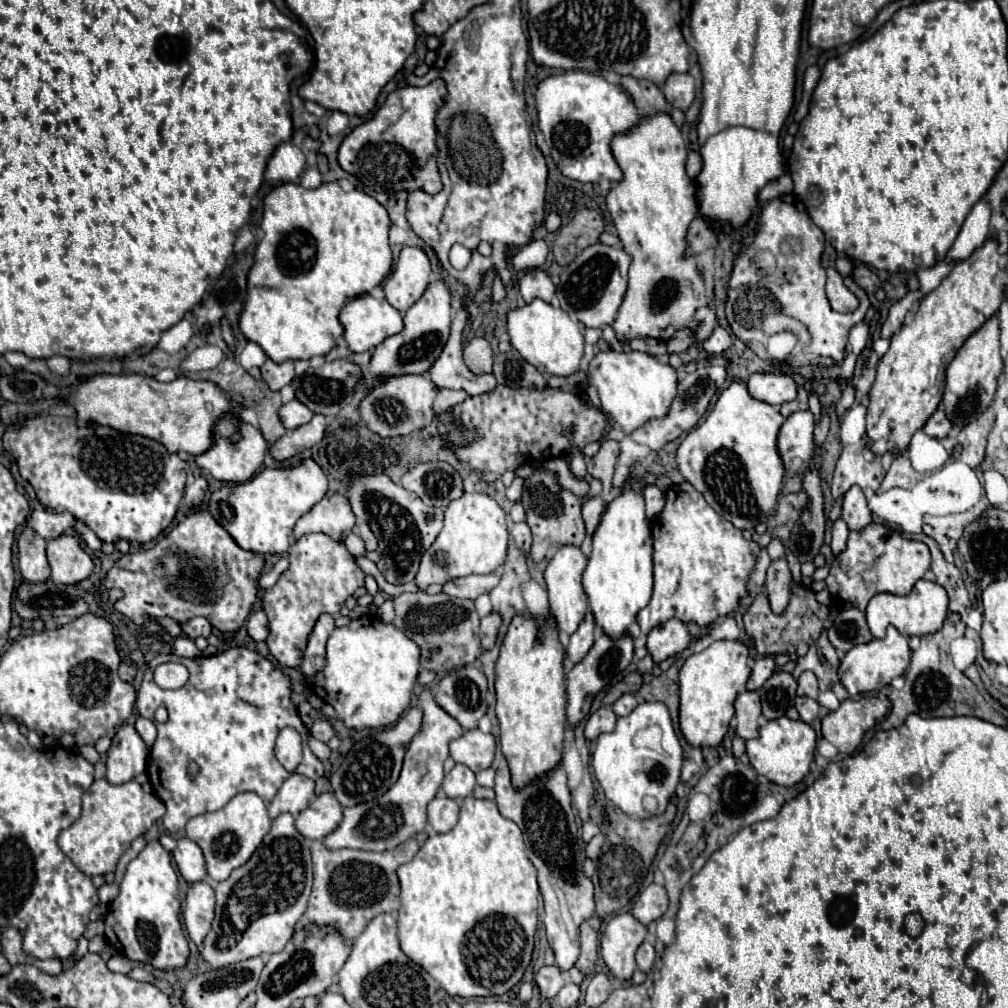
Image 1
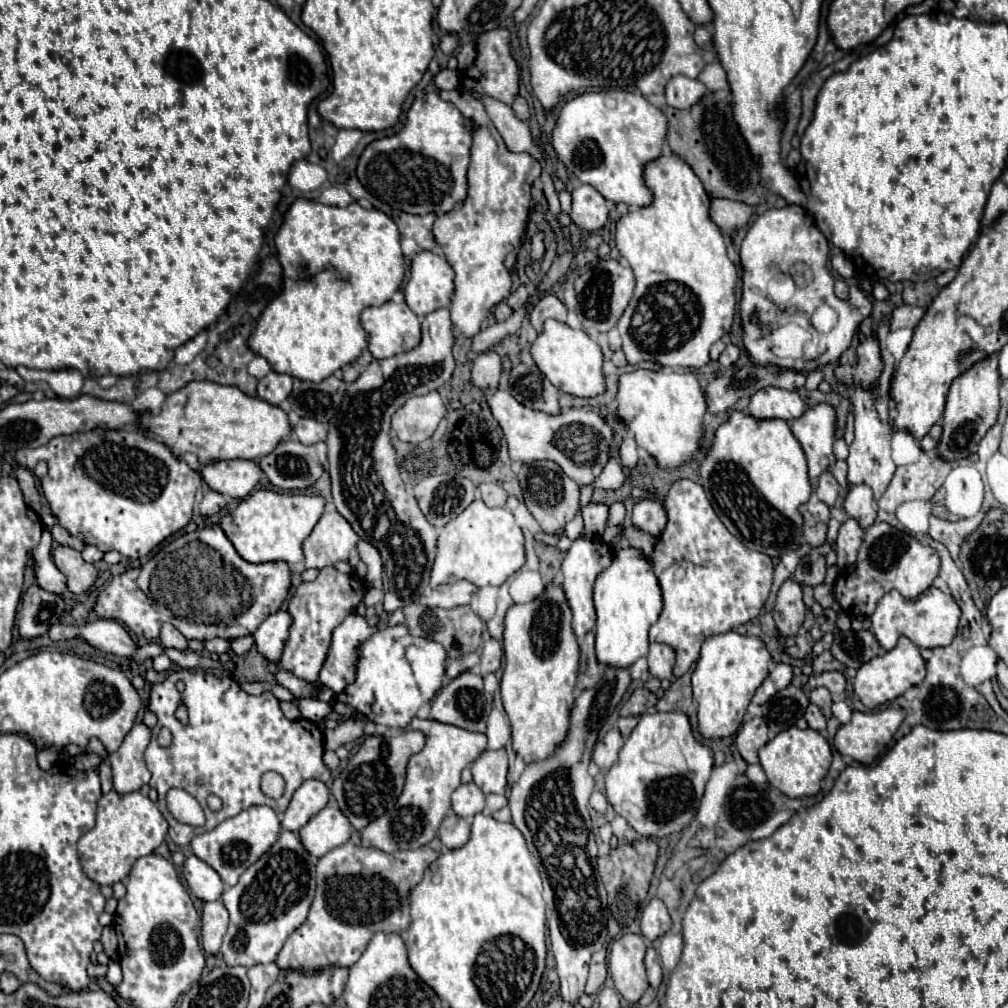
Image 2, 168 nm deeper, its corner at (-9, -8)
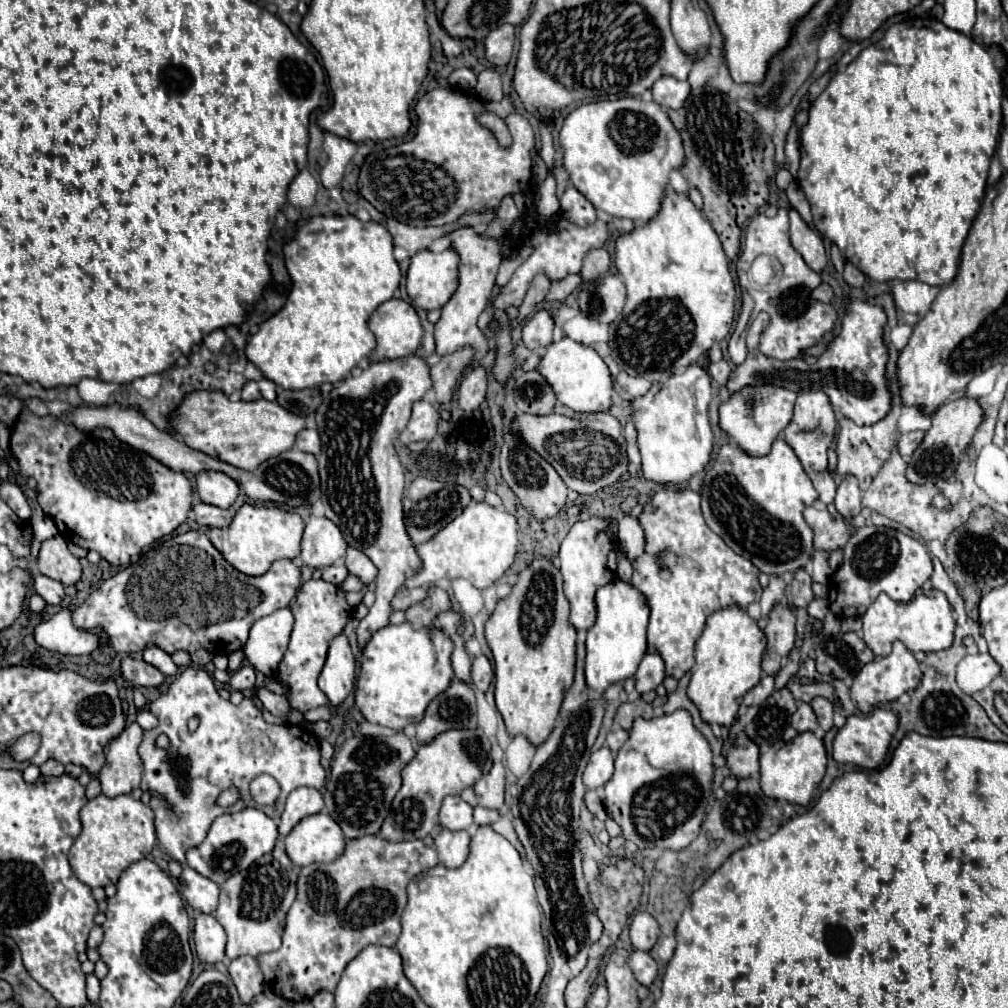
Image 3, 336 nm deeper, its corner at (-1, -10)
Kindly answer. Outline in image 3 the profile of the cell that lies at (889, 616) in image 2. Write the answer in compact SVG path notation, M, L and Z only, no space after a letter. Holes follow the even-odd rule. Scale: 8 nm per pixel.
M920 592L910 602L896 602L888 594L880 594L862 616L862 622L864 622L864 628L862 628L864 642L876 656L890 654L892 644L896 640L904 642L910 652L946 650L952 646L954 626L956 626L950 604L942 592L932 592L930 596Z

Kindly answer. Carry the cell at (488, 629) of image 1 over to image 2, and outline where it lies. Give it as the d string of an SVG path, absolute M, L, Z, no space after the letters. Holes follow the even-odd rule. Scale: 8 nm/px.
M488 640L482 646L482 654L480 654L480 668L482 668L482 676L496 672L502 664L502 646L496 640Z

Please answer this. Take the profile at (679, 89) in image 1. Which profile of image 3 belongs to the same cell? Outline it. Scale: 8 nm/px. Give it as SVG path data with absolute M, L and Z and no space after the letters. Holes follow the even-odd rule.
M662 76L652 86L652 94L654 94L654 102L660 104L662 108L674 108L676 110L688 98L690 84L688 82L680 82L676 78L670 78L670 76Z

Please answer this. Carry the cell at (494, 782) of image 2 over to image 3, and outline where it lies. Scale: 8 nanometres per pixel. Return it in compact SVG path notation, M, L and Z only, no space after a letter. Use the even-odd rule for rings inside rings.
M496 762L488 774L484 774L474 786L480 806L500 808L504 804L504 766Z

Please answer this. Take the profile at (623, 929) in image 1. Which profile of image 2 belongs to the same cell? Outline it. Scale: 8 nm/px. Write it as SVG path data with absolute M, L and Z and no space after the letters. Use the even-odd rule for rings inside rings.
M624 934L610 944L608 968L616 984L618 994L628 1004L638 1004L642 994L648 988L646 970L644 970L644 938L638 934Z

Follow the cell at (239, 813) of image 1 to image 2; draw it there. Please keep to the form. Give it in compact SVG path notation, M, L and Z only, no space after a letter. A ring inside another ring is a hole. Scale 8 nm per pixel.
M252 806L240 814L226 818L220 826L210 832L204 832L192 840L192 852L212 866L226 886L234 886L244 870L252 866L276 840L280 834L280 820L270 806Z

